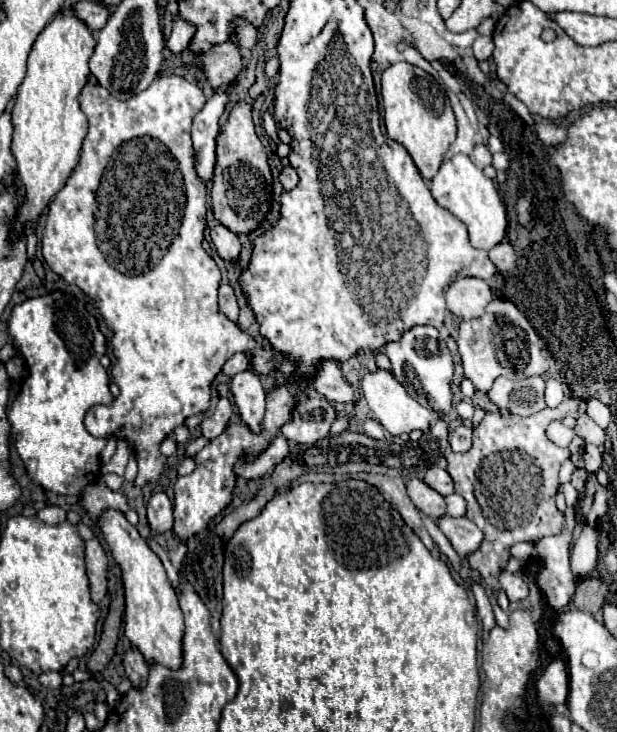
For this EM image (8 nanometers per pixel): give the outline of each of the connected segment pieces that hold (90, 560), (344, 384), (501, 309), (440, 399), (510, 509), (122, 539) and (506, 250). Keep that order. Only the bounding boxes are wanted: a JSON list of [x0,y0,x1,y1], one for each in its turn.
[[86,538,108,602],[308,360,354,404],[458,300,548,394],[384,326,454,418],[446,398,586,592],[98,510,184,670],[490,240,516,272]]

